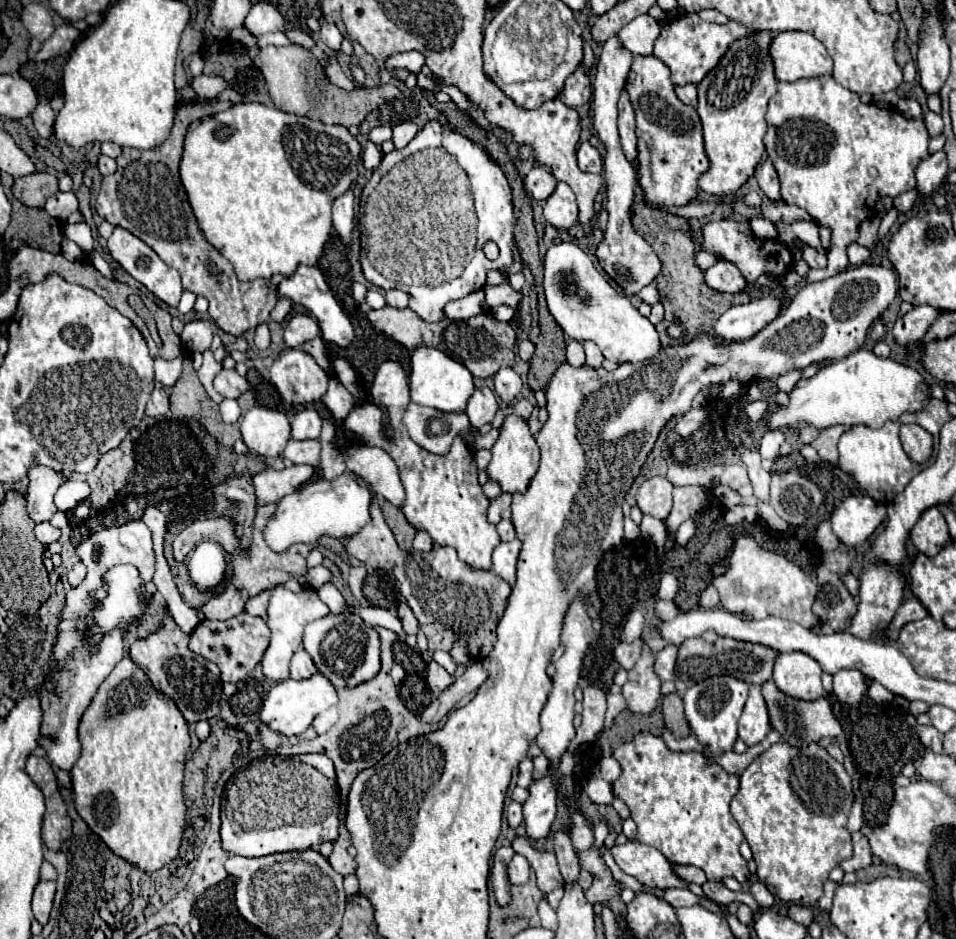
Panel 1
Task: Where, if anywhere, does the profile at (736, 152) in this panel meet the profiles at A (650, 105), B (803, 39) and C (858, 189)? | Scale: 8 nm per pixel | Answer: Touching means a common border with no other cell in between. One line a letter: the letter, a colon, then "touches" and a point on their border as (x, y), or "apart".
A: touches (704, 147)
B: touches (772, 58)
C: touches (767, 121)

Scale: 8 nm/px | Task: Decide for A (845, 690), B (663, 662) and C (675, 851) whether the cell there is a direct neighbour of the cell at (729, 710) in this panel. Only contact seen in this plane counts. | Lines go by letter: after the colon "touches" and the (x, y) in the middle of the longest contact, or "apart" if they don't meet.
A: apart
B: apart
C: touches (707, 758)

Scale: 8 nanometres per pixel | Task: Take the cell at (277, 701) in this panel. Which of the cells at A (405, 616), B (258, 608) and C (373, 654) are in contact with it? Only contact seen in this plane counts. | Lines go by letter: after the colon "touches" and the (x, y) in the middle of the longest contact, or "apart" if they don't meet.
A: apart
B: apart
C: touches (328, 680)

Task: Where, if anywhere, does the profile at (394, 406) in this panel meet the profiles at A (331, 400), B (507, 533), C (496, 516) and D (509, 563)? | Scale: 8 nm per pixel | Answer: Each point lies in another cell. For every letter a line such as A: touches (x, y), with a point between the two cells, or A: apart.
A: touches (350, 412)
B: touches (497, 533)
C: touches (486, 515)
D: touches (491, 555)

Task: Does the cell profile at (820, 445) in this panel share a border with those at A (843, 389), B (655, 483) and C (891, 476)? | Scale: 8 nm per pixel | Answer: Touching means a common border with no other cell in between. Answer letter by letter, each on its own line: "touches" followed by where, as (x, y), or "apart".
A: touches (835, 425)
B: apart
C: touches (837, 445)

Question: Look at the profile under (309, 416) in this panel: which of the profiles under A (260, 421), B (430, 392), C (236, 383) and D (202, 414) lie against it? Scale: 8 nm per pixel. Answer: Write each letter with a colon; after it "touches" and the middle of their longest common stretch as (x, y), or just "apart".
A: touches (290, 428)
B: apart
C: apart
D: apart

